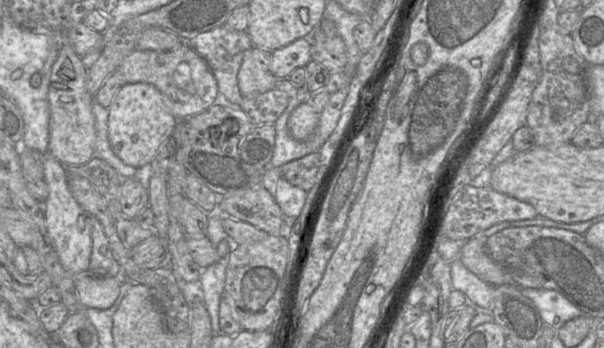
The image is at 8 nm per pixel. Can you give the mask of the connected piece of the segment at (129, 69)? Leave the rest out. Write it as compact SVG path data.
M184 41L169 51L135 49L118 69L122 74L123 84L144 82L154 85L177 120L185 120L198 114L220 99L217 82L210 68Z

